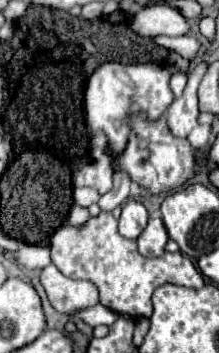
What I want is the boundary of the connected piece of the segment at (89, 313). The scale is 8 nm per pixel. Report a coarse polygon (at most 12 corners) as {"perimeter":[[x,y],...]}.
{"perimeter":[[102,306],[76,312],[90,326],[111,326],[119,314]]}

